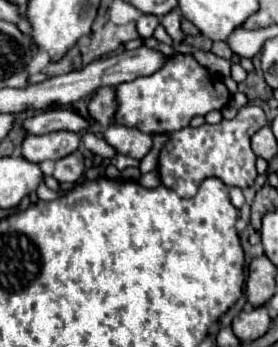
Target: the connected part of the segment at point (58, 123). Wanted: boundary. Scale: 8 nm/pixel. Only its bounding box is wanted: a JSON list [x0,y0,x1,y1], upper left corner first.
[23,109,89,135]

